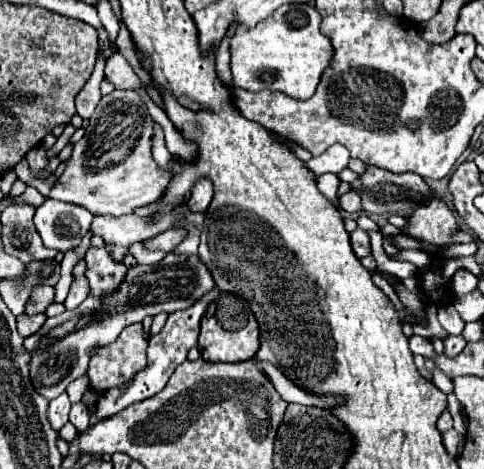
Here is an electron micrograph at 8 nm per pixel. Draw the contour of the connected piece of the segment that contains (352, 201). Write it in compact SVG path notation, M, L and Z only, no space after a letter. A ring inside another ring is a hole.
M348 191L346 195L340 197L340 209L348 213L358 213L362 211L362 197L358 191Z

